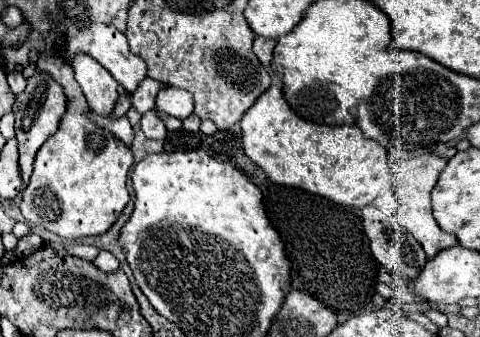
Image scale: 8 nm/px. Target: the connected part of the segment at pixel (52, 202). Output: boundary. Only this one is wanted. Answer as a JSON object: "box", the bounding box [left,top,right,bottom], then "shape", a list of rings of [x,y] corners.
{"box":[19,54,135,240],"shape":[[[41,54],[36,66],[39,72],[49,73],[55,81],[63,86],[68,98],[68,107],[67,114],[61,120],[61,128],[43,144],[43,148],[39,148],[39,152],[35,156],[33,174],[31,174],[27,188],[23,188],[23,202],[21,202],[19,210],[25,218],[25,224],[41,226],[41,228],[45,228],[61,238],[75,240],[81,236],[105,234],[115,224],[115,220],[119,218],[119,214],[123,212],[123,208],[129,202],[129,192],[125,188],[125,182],[127,182],[129,168],[135,162],[133,150],[129,146],[125,146],[113,132],[109,132],[109,130],[105,130],[89,120],[87,112],[91,109],[74,78],[73,68],[67,64],[67,60]]]}

